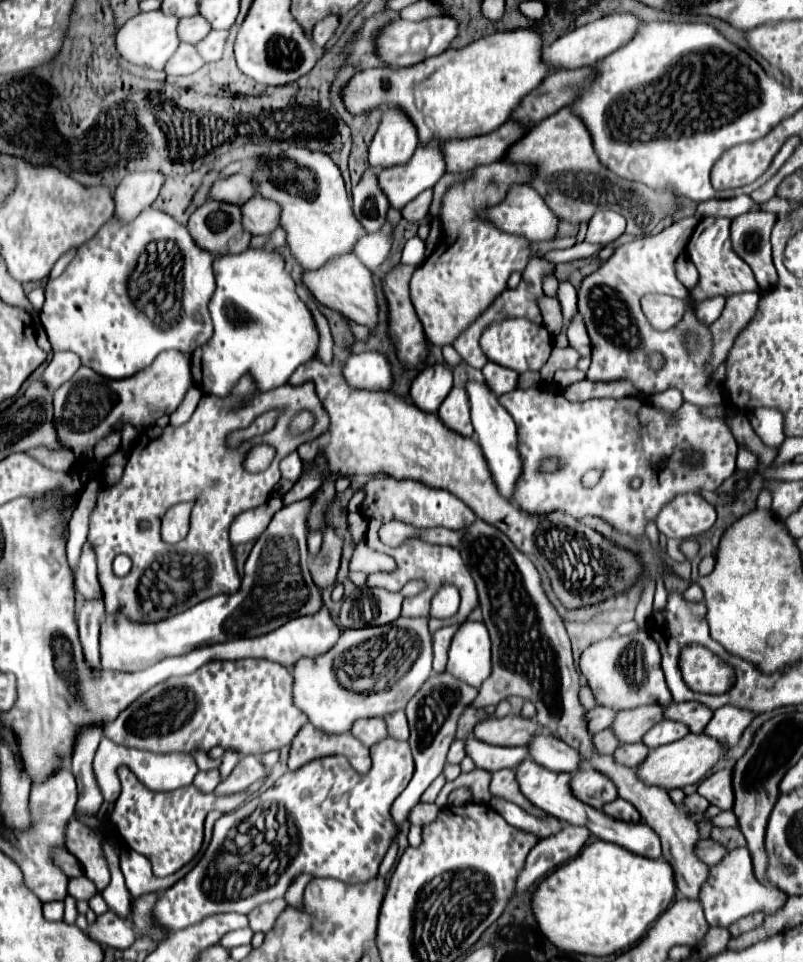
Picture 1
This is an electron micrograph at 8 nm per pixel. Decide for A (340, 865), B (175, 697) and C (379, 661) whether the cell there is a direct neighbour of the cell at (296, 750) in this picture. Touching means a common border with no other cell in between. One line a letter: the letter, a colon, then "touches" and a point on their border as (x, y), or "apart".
A: touches (342, 756)
B: touches (297, 732)
C: touches (325, 732)

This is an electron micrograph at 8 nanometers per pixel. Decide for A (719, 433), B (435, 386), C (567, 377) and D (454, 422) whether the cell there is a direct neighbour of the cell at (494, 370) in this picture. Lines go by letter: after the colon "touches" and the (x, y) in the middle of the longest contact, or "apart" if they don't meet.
A: touches (508, 392)
B: apart
C: apart
D: apart

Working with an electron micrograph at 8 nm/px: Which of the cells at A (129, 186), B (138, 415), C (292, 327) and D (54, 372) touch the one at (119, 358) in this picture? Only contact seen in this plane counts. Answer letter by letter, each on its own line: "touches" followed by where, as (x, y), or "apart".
A: touches (134, 217)
B: touches (139, 370)
C: touches (214, 277)
D: touches (72, 352)

